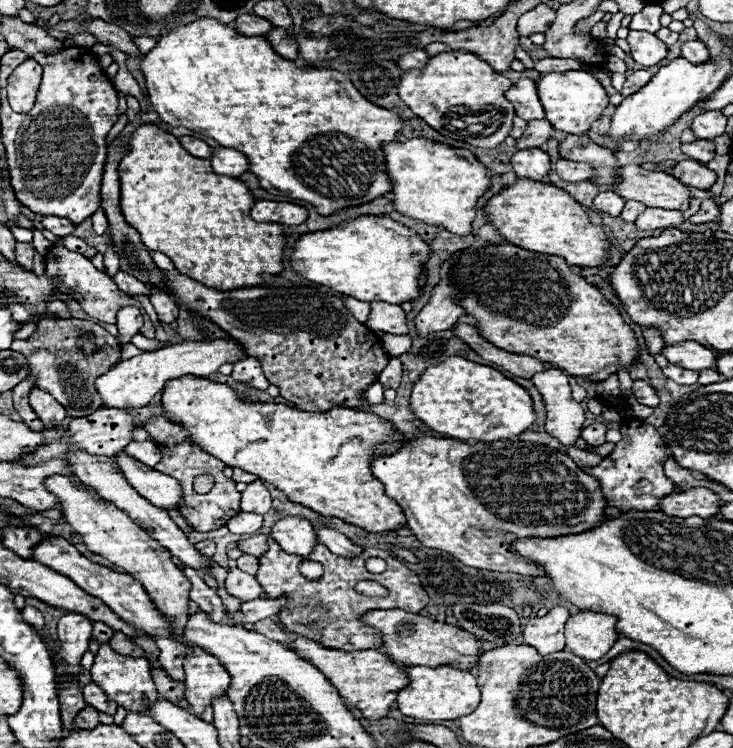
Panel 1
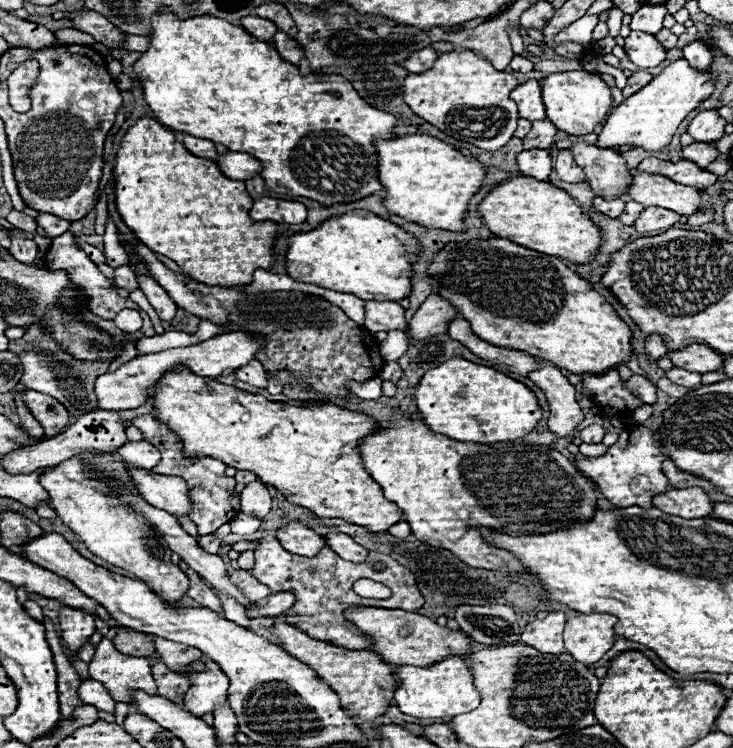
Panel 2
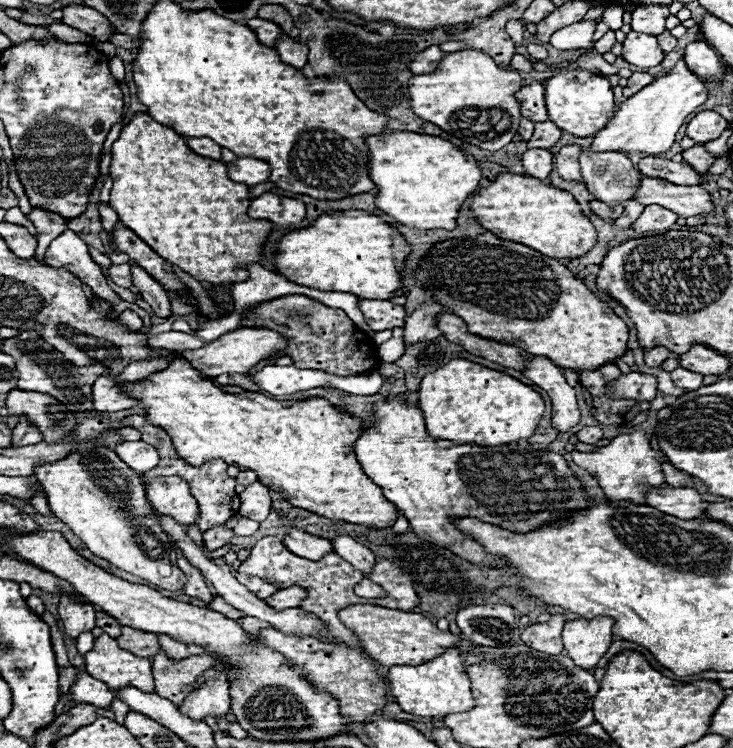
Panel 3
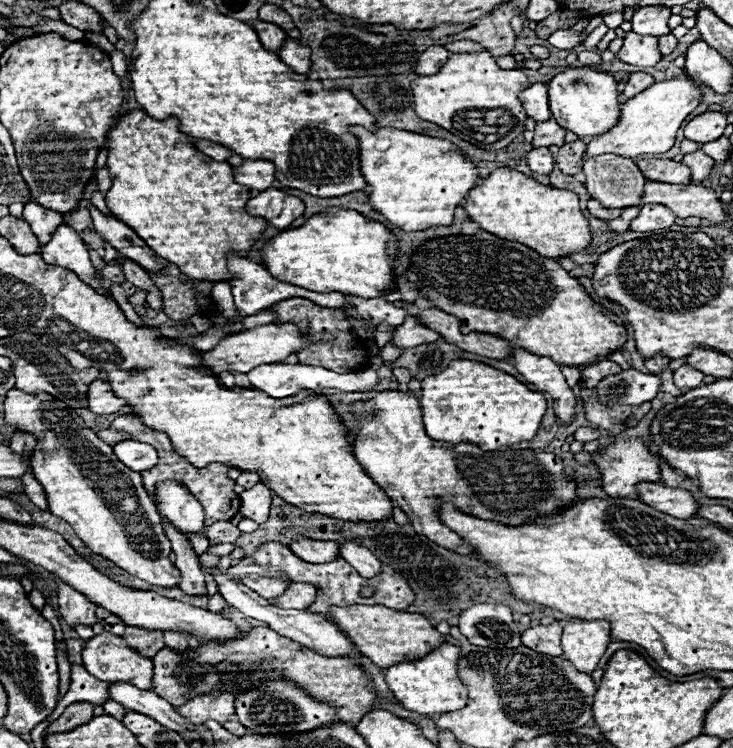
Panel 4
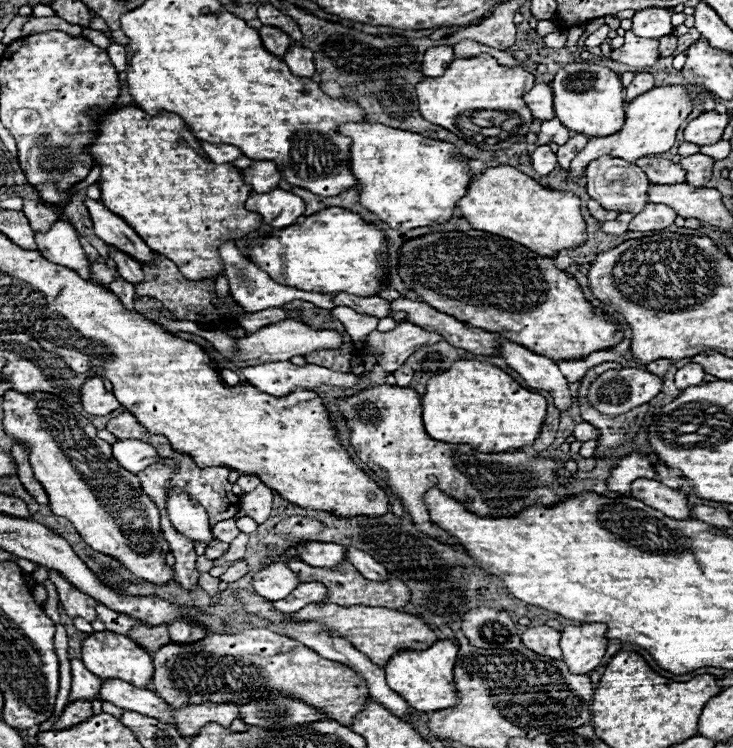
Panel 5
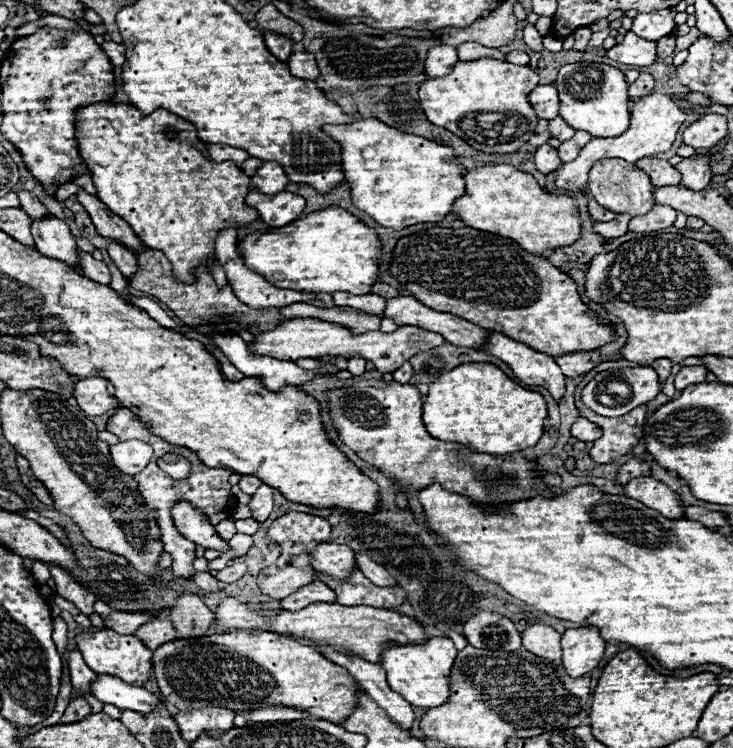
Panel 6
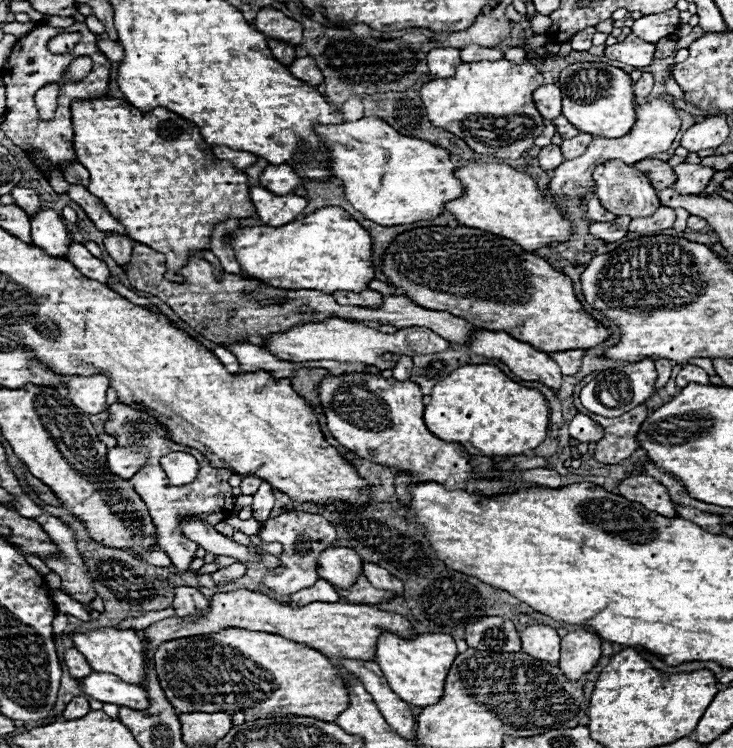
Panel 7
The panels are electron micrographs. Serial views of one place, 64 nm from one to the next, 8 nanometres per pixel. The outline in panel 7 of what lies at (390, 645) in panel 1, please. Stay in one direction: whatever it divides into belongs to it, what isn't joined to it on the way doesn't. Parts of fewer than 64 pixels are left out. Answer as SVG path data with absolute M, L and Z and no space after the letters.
M234 590L226 594L214 594L212 606L208 608L208 614L196 622L182 622L178 618L166 618L150 624L140 634L148 638L148 646L154 650L162 642L184 638L184 636L196 636L196 634L212 634L216 630L224 628L248 628L256 632L270 632L284 636L288 640L294 640L298 644L306 644L328 658L354 658L354 660L374 660L376 656L376 644L384 630L392 630L400 638L414 638L418 632L414 626L400 614L394 612L382 612L376 606L368 604L346 604L346 602L312 602L308 606L292 608L288 604L280 604L264 594L256 594L250 590Z

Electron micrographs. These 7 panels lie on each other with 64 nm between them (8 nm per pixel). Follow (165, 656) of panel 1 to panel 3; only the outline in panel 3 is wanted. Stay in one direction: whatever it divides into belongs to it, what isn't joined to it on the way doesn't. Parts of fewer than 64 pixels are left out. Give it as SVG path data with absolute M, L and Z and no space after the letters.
M160 634L158 636L158 644L160 644L160 650L174 662L178 660L184 660L188 656L196 656L196 654L204 654L204 650L200 646L194 646L194 644L182 644L182 642L176 642L172 638L168 638L166 634Z

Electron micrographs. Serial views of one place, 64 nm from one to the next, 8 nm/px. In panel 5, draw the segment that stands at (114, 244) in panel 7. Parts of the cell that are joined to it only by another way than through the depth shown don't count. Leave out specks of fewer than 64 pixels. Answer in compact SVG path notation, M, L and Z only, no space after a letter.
M112 250L110 258L116 262L116 268L126 282L132 282L132 284L142 284L144 282L144 272L142 272L140 262L136 262L134 258L130 258L128 254L124 254L120 250Z

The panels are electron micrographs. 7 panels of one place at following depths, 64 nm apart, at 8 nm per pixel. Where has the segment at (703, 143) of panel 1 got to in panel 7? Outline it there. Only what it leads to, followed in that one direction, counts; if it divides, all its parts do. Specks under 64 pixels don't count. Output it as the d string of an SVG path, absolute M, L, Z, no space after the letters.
M686 162L674 166L674 172L678 176L674 188L682 194L700 194L708 186L710 178L714 176L712 168L702 164L686 164Z

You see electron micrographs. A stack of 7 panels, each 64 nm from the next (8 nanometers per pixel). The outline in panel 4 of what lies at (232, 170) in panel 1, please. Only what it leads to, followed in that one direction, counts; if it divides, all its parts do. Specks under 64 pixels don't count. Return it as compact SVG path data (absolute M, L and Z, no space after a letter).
M244 160L240 166L234 166L234 180L254 192L264 192L274 182L274 166L264 160Z

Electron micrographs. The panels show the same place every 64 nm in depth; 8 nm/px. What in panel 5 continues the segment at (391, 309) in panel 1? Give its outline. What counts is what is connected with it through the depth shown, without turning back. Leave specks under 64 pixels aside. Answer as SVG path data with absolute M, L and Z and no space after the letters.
M340 292L340 294L336 294L336 304L338 306L350 306L358 314L376 316L376 318L394 318L396 322L402 322L406 318L406 314L402 314L402 312L392 312L390 310L390 302L380 298L380 296L360 298L360 296L352 296L352 294Z

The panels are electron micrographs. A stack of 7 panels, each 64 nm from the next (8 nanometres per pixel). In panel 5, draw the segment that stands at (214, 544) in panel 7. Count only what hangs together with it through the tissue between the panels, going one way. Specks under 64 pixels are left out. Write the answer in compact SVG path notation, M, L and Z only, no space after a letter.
M168 488L166 496L166 514L174 528L192 540L202 540L210 544L214 538L210 532L206 510L180 488Z

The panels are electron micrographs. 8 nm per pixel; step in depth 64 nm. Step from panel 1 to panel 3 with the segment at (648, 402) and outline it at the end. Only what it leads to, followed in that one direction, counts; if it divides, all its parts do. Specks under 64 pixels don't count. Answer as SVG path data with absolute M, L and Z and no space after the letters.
M640 372L622 374L612 382L610 390L616 398L632 398L638 402L652 402L656 398L656 378Z

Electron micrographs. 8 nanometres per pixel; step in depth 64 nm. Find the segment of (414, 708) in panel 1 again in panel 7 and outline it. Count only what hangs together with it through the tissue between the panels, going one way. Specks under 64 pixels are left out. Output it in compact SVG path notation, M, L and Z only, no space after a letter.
M384 632L378 640L376 648L376 662L382 668L390 688L408 704L414 706L432 706L440 702L444 694L446 674L456 658L456 644L448 634L420 634L412 640L398 638L396 634Z

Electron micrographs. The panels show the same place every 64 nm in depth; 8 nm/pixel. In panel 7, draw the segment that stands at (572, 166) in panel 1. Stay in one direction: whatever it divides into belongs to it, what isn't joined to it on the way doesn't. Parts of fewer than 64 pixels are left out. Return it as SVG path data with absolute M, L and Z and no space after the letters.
M580 132L580 134L578 134L576 138L572 138L572 140L564 140L564 142L560 144L562 156L564 156L566 160L572 160L572 158L580 156L580 154L586 150L588 142L592 142L592 134L584 134L584 132Z

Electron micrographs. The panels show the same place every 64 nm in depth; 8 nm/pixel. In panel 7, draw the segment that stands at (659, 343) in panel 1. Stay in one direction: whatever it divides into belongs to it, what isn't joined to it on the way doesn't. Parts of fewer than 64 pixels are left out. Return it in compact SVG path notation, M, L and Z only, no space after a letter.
M656 360L656 370L658 370L658 382L656 388L664 388L664 384L670 378L670 370L672 370L672 362L670 360Z

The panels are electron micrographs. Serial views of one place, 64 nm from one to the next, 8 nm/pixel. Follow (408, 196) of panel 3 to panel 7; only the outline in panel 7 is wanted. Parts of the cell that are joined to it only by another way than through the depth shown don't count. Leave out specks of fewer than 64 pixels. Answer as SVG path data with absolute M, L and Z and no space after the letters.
M376 116L360 118L354 122L342 122L342 124L318 124L316 132L332 152L330 166L334 176L342 180L346 200L368 220L380 226L402 226L402 224L438 218L444 212L444 204L456 200L464 192L460 180L454 176L458 166L452 162L448 150L420 138L402 136L400 132L396 132L392 126L388 126L384 120Z

